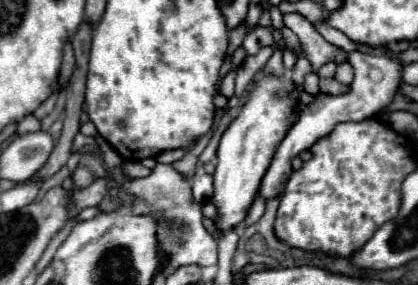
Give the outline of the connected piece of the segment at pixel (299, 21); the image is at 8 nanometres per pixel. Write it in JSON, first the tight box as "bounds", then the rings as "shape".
{"bounds":[284,13,348,71],"shape":[[[284,13],[284,25],[288,29],[292,29],[300,43],[304,45],[304,53],[308,57],[308,61],[312,63],[314,71],[318,71],[322,65],[334,61],[334,63],[344,63],[348,61],[348,53],[332,43],[328,43],[316,29],[314,25],[304,19],[302,15],[298,13]]]}

